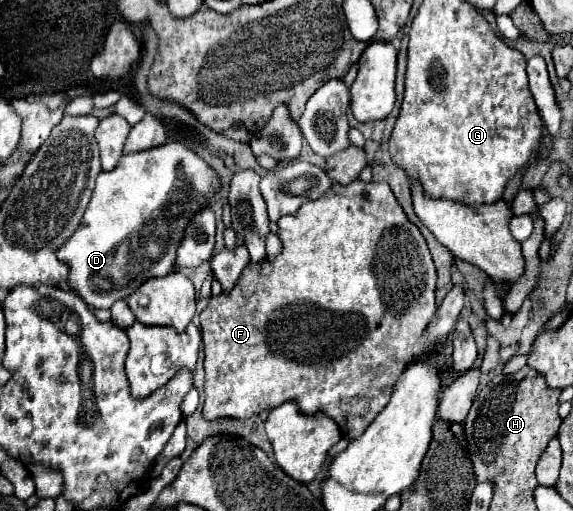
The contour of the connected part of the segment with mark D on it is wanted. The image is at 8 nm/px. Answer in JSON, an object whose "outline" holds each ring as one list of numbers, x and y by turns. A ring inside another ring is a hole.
{"outline":[[166,142,164,146,158,146,158,148,150,148,150,150,144,150,144,152,136,152,136,154,126,154,126,156,122,156,114,170,102,172,102,174,98,176,96,188,94,188,94,192,92,192,92,198,90,198,90,204,88,204,88,208,86,208,86,212,84,212,82,222,78,224,76,232,74,232,74,234,64,242,64,246,58,250,58,260,60,260,62,264,66,264,68,270,70,270,70,272,68,272,68,286,86,302,86,306,92,306,92,308,98,310,98,308,110,308,116,300,124,300,124,298,130,296,138,286,142,286,148,278,152,278,152,276,166,276,166,274,172,272,172,268,174,268,176,246,180,244,180,238,184,236,184,226,188,224,190,218,194,218,194,214,196,214,200,208,204,208,204,206,210,204,210,200,214,198,214,194,218,192,218,188,220,188,220,184,218,184,216,172,212,172,210,166,208,166,202,158,198,158,192,150,188,150,188,148,182,146,180,142]]}

